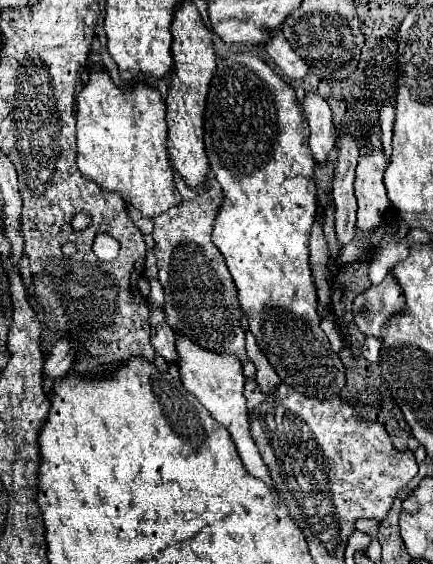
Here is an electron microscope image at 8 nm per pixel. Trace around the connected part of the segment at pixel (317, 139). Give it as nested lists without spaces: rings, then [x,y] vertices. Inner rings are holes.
[[[307,93],[303,111],[311,129],[311,135],[309,135],[311,155],[319,165],[323,165],[327,161],[329,151],[335,147],[335,139],[337,139],[337,131],[331,119],[331,109],[325,103],[325,99],[321,99],[317,93],[315,95]]]

